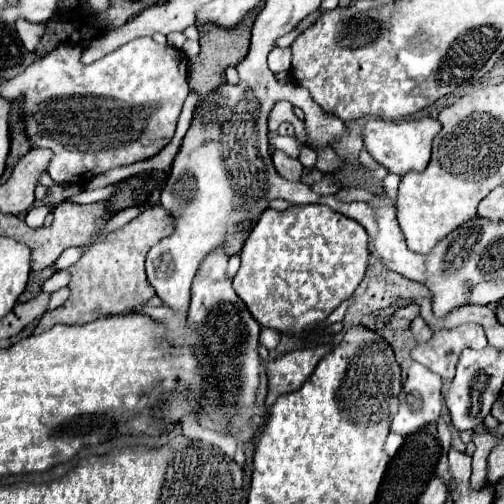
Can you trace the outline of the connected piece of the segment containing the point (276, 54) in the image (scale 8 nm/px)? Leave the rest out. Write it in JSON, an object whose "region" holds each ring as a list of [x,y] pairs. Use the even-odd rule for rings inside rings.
{"region":[[[272,49],[272,53],[268,55],[268,65],[274,73],[278,71],[290,71],[290,49]]]}

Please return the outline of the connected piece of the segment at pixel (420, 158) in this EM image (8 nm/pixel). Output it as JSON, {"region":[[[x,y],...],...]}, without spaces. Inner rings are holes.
{"region":[[[432,117],[412,119],[412,121],[384,121],[384,119],[370,119],[362,125],[362,139],[368,153],[384,165],[388,171],[404,175],[406,171],[422,171],[430,161],[430,147],[432,139],[438,135],[442,125]]]}

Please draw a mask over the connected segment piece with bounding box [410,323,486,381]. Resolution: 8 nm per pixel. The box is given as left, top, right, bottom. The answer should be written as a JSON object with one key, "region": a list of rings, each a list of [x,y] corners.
{"region":[[[466,323],[452,329],[434,331],[432,339],[420,345],[414,345],[410,357],[430,371],[438,373],[442,379],[452,379],[458,357],[462,349],[482,349],[486,347],[484,329],[478,323]]]}

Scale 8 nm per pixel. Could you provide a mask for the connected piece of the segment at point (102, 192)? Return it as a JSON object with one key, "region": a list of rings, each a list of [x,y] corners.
{"region":[[[108,185],[108,187],[96,189],[96,191],[88,191],[88,189],[80,191],[80,193],[72,195],[72,197],[68,197],[68,199],[70,199],[70,203],[98,203],[98,201],[104,201],[106,197],[110,197],[114,191],[116,191],[116,187]]]}

